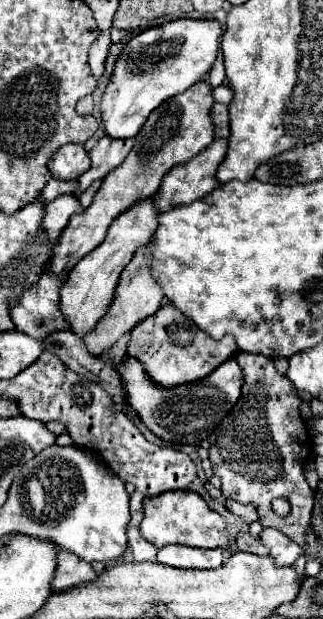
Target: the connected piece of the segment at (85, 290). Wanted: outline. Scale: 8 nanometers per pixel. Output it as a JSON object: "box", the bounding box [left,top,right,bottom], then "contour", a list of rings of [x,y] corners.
{"box":[60,199,158,339],"contour":[[[152,199],[140,201],[138,205],[134,205],[134,209],[128,209],[120,217],[116,217],[102,245],[90,251],[86,257],[82,257],[68,271],[68,277],[60,287],[60,313],[62,317],[66,317],[66,329],[72,331],[78,339],[84,339],[86,333],[90,333],[94,325],[98,325],[98,321],[106,315],[106,309],[110,309],[120,273],[130,263],[136,249],[150,241],[156,229],[156,219],[158,219],[158,211],[154,209]]]}

